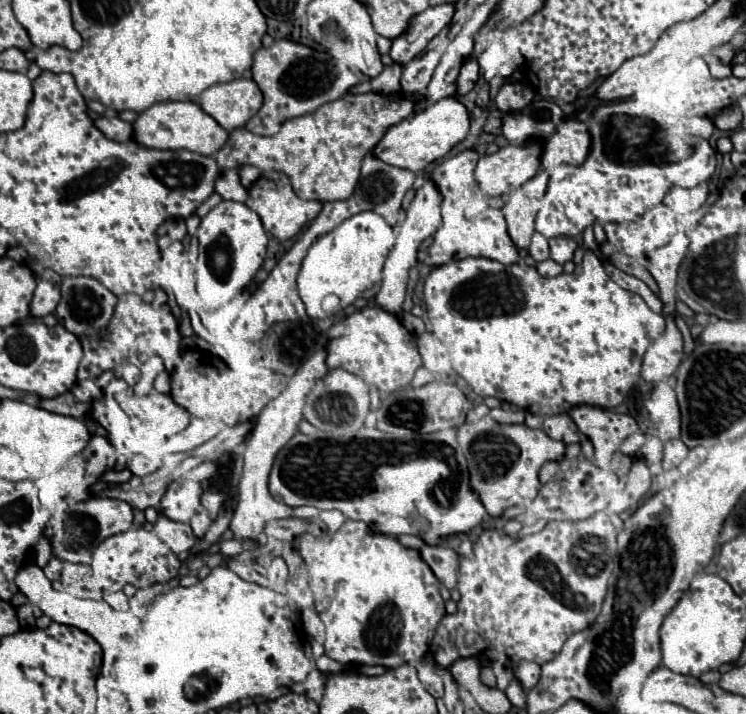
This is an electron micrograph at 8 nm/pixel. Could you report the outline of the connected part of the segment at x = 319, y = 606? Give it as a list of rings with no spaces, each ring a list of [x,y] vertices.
[[[345,519],[345,523],[325,539],[297,537],[293,541],[293,547],[305,561],[309,573],[309,584],[307,581],[309,591],[301,591],[297,585],[289,581],[288,596],[299,609],[311,607],[315,597],[315,609],[327,629],[325,639],[327,657],[339,663],[385,665],[387,669],[395,669],[403,663],[419,661],[423,653],[427,653],[435,629],[445,615],[445,605],[439,593],[441,583],[431,571],[431,567],[423,561],[417,549],[403,547],[397,541],[397,537],[377,533],[369,523],[351,519]]]

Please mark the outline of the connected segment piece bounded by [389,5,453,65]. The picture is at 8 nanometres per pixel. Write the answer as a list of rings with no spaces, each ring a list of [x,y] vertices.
[[[435,5],[435,7],[425,9],[423,13],[413,15],[409,19],[407,31],[393,39],[393,45],[389,51],[391,59],[395,63],[405,65],[413,57],[417,57],[427,47],[427,43],[443,27],[451,23],[451,17],[453,17],[453,5]]]

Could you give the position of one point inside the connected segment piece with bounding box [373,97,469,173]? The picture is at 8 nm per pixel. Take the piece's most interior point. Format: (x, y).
(417, 141)

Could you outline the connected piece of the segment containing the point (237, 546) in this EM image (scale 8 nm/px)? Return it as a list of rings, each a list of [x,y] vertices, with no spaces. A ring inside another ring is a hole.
[[[234,539],[221,541],[219,552],[227,558],[232,558],[240,554],[242,551],[242,544]]]

